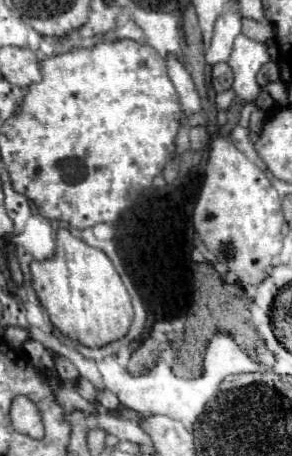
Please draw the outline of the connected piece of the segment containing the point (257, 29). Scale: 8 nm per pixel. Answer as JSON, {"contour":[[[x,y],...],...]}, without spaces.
{"contour":[[[243,19],[243,33],[255,41],[261,41],[265,43],[267,39],[273,39],[273,25],[267,21],[267,23],[257,23],[253,19]]]}

